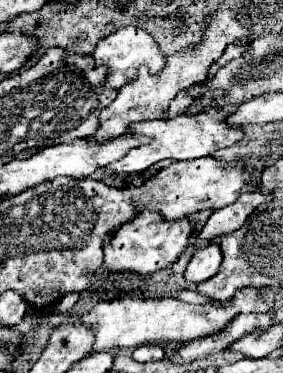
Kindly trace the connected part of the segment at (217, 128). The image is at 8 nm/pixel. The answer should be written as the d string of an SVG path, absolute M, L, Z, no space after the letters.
M210 108L210 110L198 112L198 114L194 114L194 116L180 114L180 116L176 116L176 118L148 120L148 122L132 124L128 132L138 132L138 134L152 136L154 142L152 142L152 144L146 144L146 146L132 148L132 150L128 152L128 156L124 156L122 160L110 164L108 170L114 172L114 174L122 174L122 176L140 174L140 172L144 172L146 168L150 168L152 164L156 164L156 162L160 162L160 160L166 160L166 158L174 158L174 160L192 160L192 158L210 156L210 154L214 154L214 152L220 150L220 148L232 146L232 144L236 144L238 140L244 138L242 128L230 126L230 124L226 122L226 118L228 118L232 112L234 112L234 110Z

